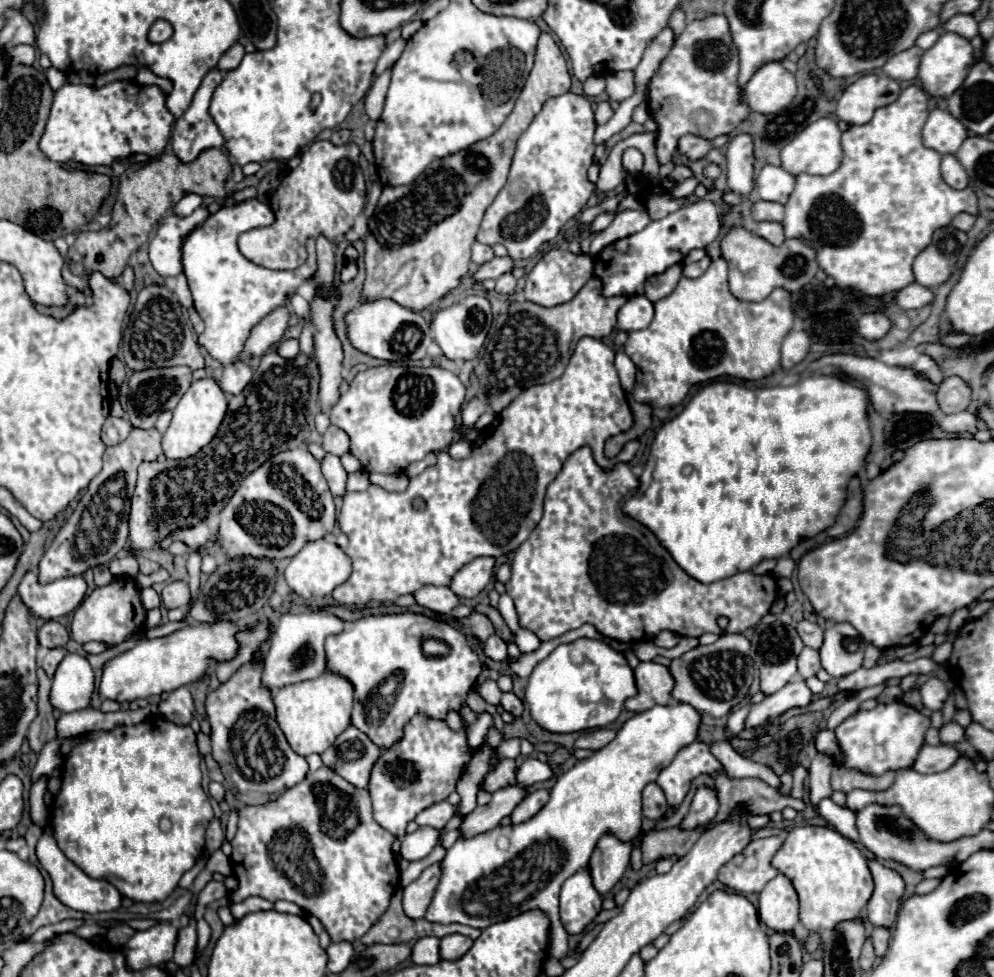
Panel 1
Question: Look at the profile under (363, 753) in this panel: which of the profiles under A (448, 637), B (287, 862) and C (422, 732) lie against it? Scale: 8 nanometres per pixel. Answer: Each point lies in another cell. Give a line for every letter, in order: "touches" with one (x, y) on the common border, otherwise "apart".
A: touches (367, 736)
B: touches (343, 777)
C: touches (371, 769)

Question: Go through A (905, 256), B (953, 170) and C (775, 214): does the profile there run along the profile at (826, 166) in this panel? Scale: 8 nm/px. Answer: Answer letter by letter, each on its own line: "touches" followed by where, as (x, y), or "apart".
A: touches (832, 171)
B: apart
C: apart

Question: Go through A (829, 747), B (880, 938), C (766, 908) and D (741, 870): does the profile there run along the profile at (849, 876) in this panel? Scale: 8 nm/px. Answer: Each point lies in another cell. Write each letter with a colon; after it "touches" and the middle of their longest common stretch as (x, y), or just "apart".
A: apart
B: apart
C: touches (791, 882)
D: touches (775, 854)

